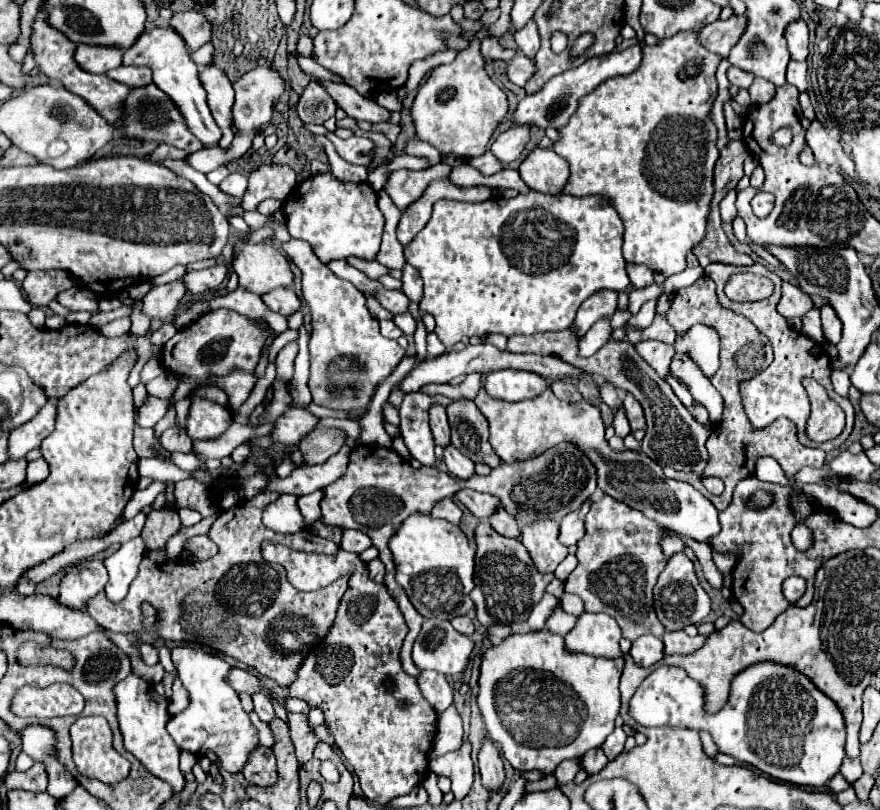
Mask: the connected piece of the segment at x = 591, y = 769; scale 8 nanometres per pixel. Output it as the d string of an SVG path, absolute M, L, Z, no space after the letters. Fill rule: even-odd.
M602 748L590 750L590 752L586 752L586 754L582 756L582 766L584 766L584 770L586 770L588 774L596 774L598 770L602 770L602 768L606 766L606 762L608 762L608 758L606 758L606 754L602 752Z

